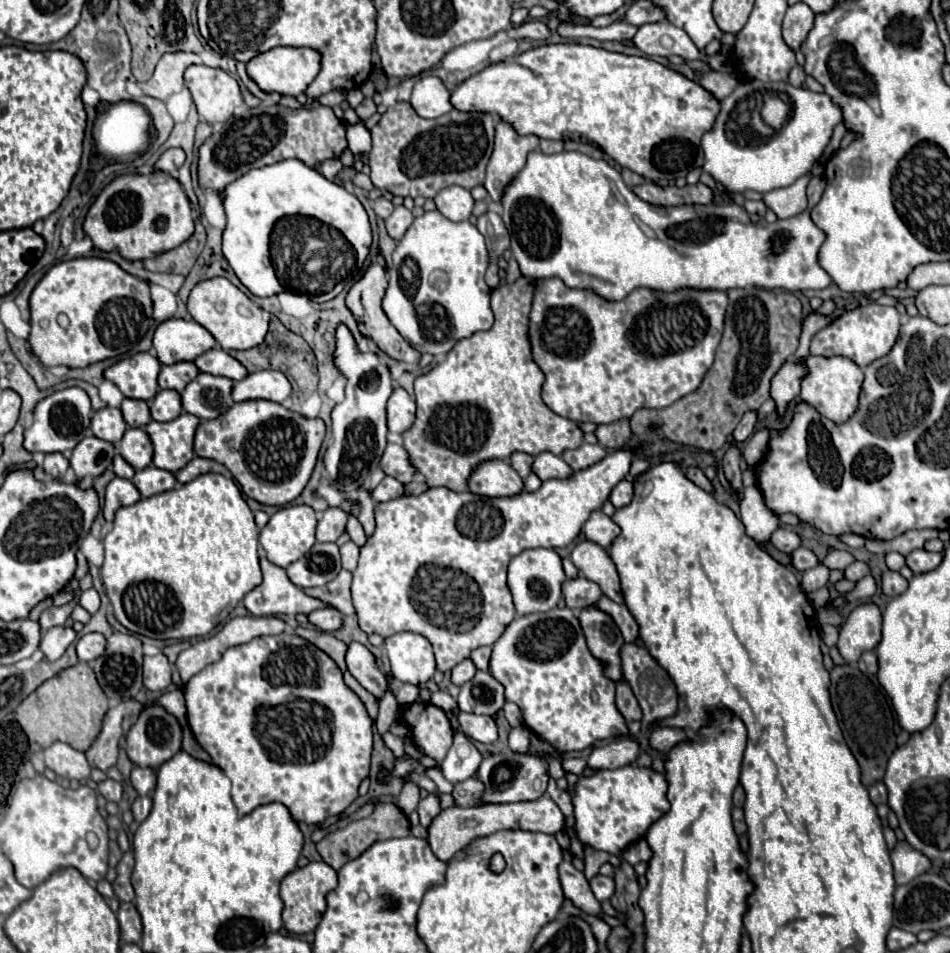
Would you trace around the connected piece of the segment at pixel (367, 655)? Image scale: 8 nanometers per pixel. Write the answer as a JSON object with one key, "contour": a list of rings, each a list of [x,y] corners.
{"contour":[[[351,642],[347,650],[347,668],[357,682],[375,698],[383,698],[387,692],[387,676],[381,672],[375,656],[359,642]]]}

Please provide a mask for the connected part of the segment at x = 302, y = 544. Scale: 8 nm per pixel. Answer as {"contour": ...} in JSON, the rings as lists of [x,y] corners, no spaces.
{"contour":[[[285,506],[279,508],[259,534],[269,562],[287,568],[299,560],[315,544],[317,516],[311,506]]]}

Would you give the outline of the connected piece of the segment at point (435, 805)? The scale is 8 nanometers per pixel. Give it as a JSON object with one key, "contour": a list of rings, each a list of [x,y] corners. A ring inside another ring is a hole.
{"contour":[[[431,792],[427,798],[423,798],[419,802],[419,808],[417,808],[419,818],[421,818],[421,826],[429,828],[429,824],[441,814],[441,810],[443,810],[441,808],[441,798],[439,798],[437,792]]]}

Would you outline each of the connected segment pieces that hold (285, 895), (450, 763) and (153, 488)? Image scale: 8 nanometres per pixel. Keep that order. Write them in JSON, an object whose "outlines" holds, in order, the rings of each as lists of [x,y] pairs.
{"outlines":[[[[309,862],[305,868],[297,868],[291,874],[287,874],[281,882],[281,900],[285,902],[283,910],[283,924],[287,932],[291,934],[307,934],[317,928],[321,922],[321,916],[327,908],[325,900],[327,894],[337,888],[337,872],[327,866],[325,862]]],[[[457,732],[453,746],[447,752],[447,758],[441,762],[443,776],[451,784],[459,784],[477,772],[481,760],[483,760],[483,756],[473,746],[473,742],[463,732]]],[[[147,466],[143,470],[137,470],[131,482],[137,486],[137,490],[141,492],[143,498],[149,498],[149,496],[161,494],[161,492],[173,490],[175,476],[171,472],[167,472],[167,470],[161,470],[161,468],[155,468],[155,466]]]]}

